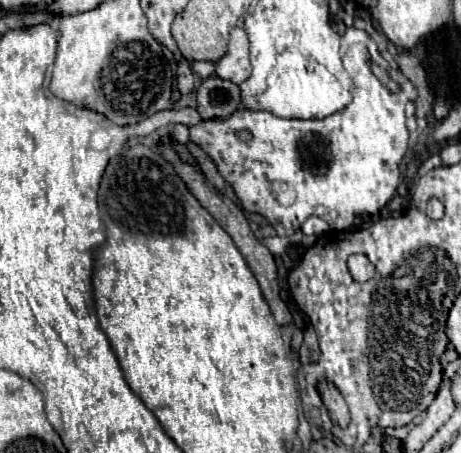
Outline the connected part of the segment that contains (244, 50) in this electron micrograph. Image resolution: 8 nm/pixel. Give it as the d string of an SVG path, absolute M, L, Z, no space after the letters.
M242 26L232 28L228 52L216 62L216 74L234 84L242 84L250 76L250 60L248 60L248 34Z

